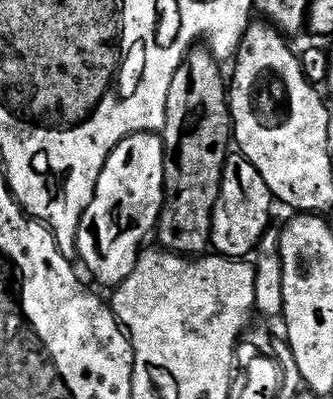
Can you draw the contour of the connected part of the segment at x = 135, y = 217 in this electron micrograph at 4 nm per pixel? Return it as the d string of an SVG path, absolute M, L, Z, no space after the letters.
M135 133L106 159L102 175L98 175L96 198L88 204L76 228L74 249L80 252L86 268L100 285L115 287L132 273L145 248L147 237L153 236L160 223L164 206L164 138L154 133Z

